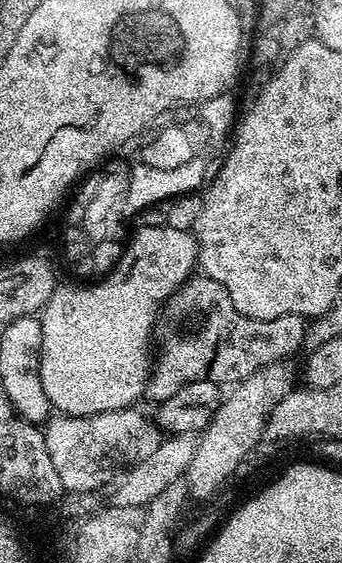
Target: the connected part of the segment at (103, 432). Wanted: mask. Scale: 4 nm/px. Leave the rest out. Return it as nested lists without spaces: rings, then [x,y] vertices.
[[[136,407],[115,409],[105,413],[95,413],[93,417],[49,416],[43,426],[46,451],[50,451],[54,471],[58,471],[58,479],[62,479],[64,488],[69,494],[99,491],[98,489],[104,485],[104,469],[116,469],[119,465],[131,467],[137,461],[146,459],[146,455],[158,451],[162,440],[162,430],[149,414],[148,418],[146,414],[139,413],[138,410],[139,408]]]

